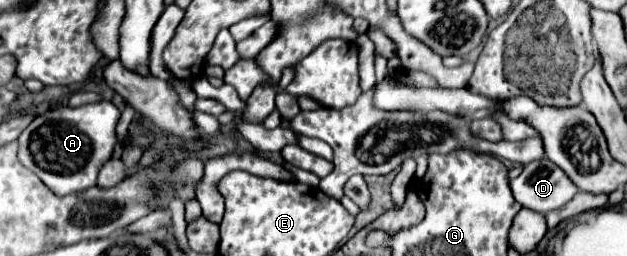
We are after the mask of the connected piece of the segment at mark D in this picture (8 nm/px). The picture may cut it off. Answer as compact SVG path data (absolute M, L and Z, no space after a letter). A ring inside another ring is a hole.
M550 159L528 163L522 173L510 181L510 189L522 207L538 213L558 209L578 193L578 187Z

